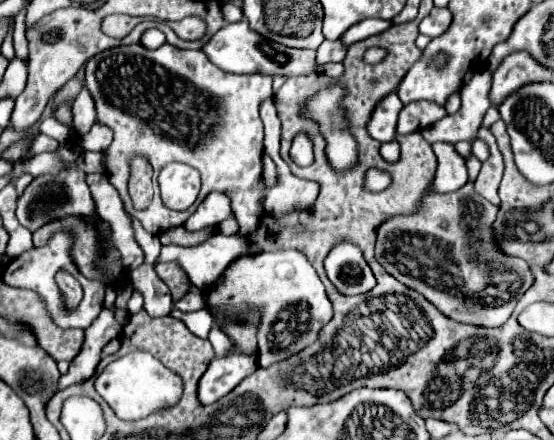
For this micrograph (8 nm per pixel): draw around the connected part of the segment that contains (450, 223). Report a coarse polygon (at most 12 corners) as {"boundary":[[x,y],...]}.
{"boundary":[[464,189],[380,225],[376,259],[450,319],[500,327],[534,283]]}

